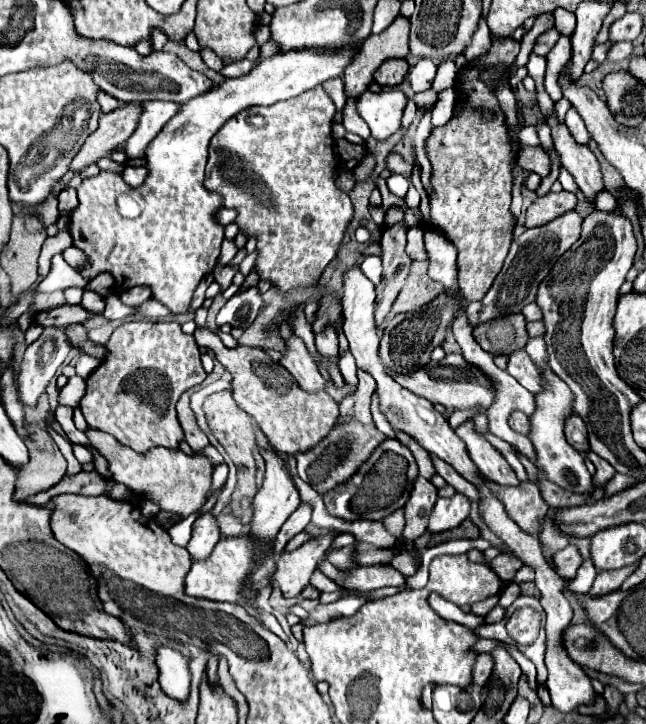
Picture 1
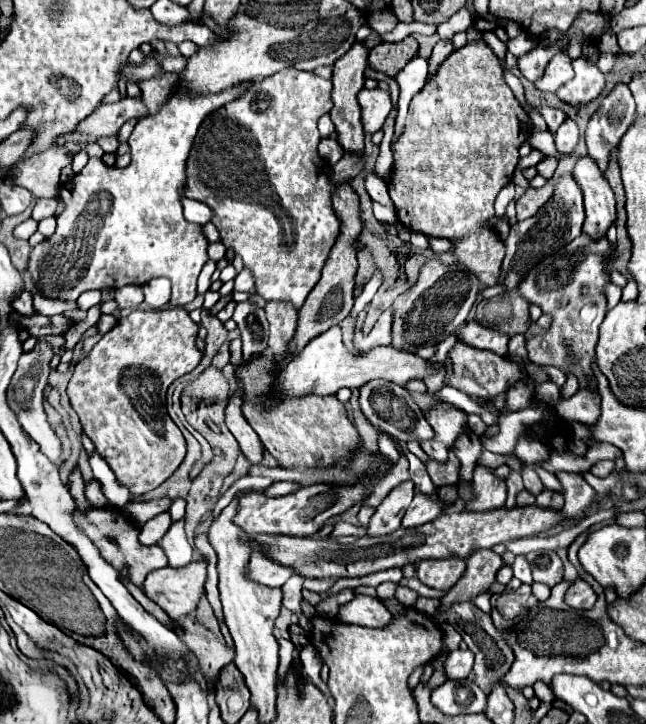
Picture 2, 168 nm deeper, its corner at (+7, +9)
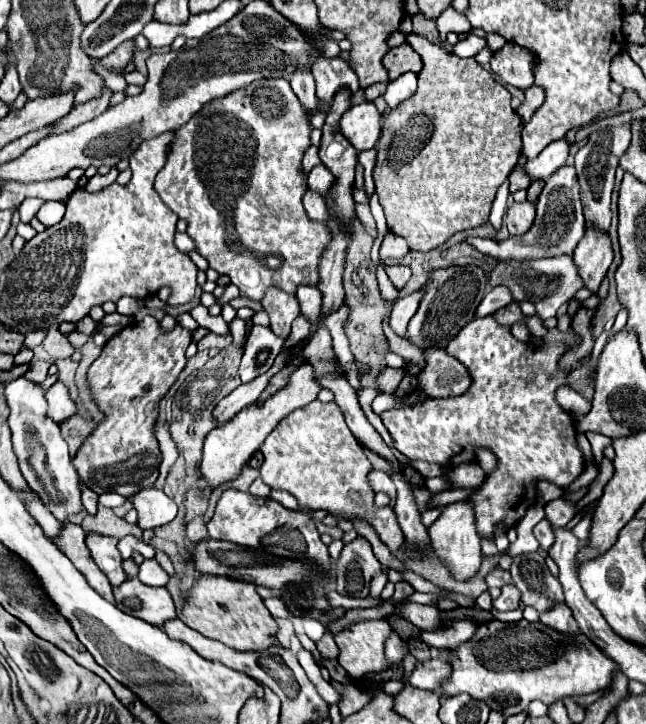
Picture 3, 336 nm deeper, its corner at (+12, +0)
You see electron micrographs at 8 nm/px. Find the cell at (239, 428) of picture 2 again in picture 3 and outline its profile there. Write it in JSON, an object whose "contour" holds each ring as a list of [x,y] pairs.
{"contour":[[[235,317],[231,323],[229,323],[229,331],[232,334],[233,342],[236,342],[237,344],[243,344],[246,330],[245,321],[238,317]]]}

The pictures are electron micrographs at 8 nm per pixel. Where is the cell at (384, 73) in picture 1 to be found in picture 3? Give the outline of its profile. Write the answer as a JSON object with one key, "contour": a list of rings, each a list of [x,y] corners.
{"contour":[[[408,42],[392,48],[386,56],[384,56],[384,66],[388,70],[388,76],[390,80],[398,78],[400,74],[406,74],[406,72],[420,72],[422,70],[422,58],[416,50],[412,50],[412,46]]]}

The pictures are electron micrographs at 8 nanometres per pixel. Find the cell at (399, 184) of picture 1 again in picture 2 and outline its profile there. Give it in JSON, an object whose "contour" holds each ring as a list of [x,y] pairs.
{"contour":[[[413,57],[395,77],[395,81],[401,87],[401,95],[399,95],[399,103],[397,103],[397,113],[395,130],[392,138],[392,143],[395,143],[401,135],[407,119],[409,103],[413,99],[415,93],[421,91],[421,87],[427,83],[427,59],[423,57]]]}

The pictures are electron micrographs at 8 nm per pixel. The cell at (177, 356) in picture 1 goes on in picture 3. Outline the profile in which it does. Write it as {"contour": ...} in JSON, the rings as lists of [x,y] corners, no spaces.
{"contour":[[[152,316],[128,324],[106,342],[102,356],[88,370],[92,394],[106,418],[74,458],[78,478],[84,486],[96,494],[116,492],[130,498],[138,490],[154,484],[162,460],[154,438],[158,402],[184,370],[184,352],[190,342],[192,334],[186,328],[176,326],[172,332],[162,332],[158,320]]]}

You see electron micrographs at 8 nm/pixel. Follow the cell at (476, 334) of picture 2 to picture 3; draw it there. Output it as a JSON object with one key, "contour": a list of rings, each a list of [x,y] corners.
{"contour":[[[492,316],[472,320],[446,346],[446,352],[468,368],[472,378],[470,390],[450,398],[426,398],[412,406],[404,404],[404,398],[398,396],[398,406],[380,414],[394,440],[394,448],[410,460],[436,462],[440,466],[458,466],[462,462],[472,462],[476,458],[476,448],[486,448],[496,456],[496,468],[484,476],[484,482],[466,499],[476,512],[476,530],[480,532],[480,538],[494,540],[494,530],[498,526],[506,532],[508,528],[518,524],[518,520],[526,514],[528,506],[536,498],[538,482],[546,480],[560,488],[568,488],[584,472],[584,454],[576,444],[574,418],[564,412],[556,401],[556,390],[568,384],[568,376],[574,370],[558,368],[558,360],[570,348],[572,346],[564,342],[546,342],[542,346],[520,342],[512,336],[510,326],[498,324]]]}

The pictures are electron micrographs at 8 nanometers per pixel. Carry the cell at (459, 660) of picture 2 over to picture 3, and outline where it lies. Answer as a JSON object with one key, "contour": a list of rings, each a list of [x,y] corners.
{"contour":[[[432,656],[430,660],[424,660],[424,662],[416,662],[414,664],[414,670],[412,674],[408,676],[408,682],[414,686],[414,688],[422,688],[422,690],[438,690],[442,686],[442,680],[450,676],[450,668],[448,664],[438,658],[438,656]]]}

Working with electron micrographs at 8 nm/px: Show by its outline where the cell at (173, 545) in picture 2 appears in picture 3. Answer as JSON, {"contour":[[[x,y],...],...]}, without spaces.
{"contour":[[[152,558],[152,560],[144,560],[140,564],[140,572],[138,572],[138,580],[144,582],[144,584],[150,584],[154,588],[158,586],[164,586],[168,582],[168,574],[158,566],[158,562]]]}

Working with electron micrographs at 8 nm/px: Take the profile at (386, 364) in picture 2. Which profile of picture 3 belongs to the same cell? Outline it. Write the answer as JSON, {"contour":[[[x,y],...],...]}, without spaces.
{"contour":[[[310,364],[300,366],[292,378],[290,384],[286,388],[282,388],[280,392],[276,392],[264,406],[248,406],[242,412],[238,412],[228,424],[220,424],[216,426],[204,440],[204,448],[202,448],[202,462],[200,462],[200,478],[206,480],[204,490],[214,490],[216,486],[234,480],[240,476],[240,470],[244,468],[244,464],[248,464],[248,460],[252,458],[252,454],[262,446],[262,442],[266,440],[266,436],[278,426],[278,422],[282,418],[286,418],[292,410],[310,404],[312,400],[316,400],[318,392],[322,390],[322,386],[314,380],[314,372]]]}

